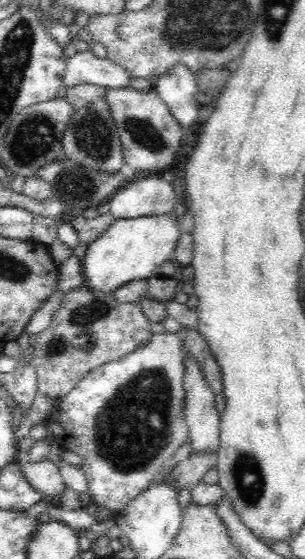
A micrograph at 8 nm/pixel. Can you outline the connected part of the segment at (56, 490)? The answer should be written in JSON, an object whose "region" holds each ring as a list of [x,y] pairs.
{"region":[[[50,460],[19,464],[28,483],[45,500],[58,497],[64,491],[65,483],[57,464]]]}

